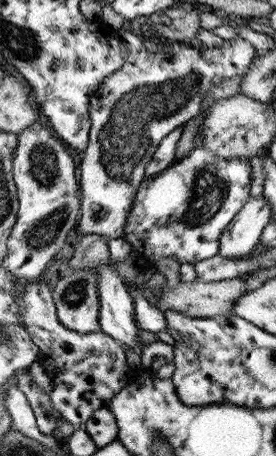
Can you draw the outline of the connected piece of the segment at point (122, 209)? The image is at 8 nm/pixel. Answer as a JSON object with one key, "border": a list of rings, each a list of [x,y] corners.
{"border":[[[125,27],[119,30],[119,33],[121,40],[128,47],[128,55],[125,64],[107,76],[90,99],[89,144],[83,151],[83,159],[79,166],[81,221],[77,230],[81,235],[97,234],[110,240],[124,236],[123,224],[127,222],[133,200],[145,178],[147,162],[153,158],[161,140],[200,113],[205,92],[211,86],[223,82],[225,78],[237,74],[244,75],[257,55],[257,49],[243,39],[225,39],[221,46],[201,48],[201,50],[175,46],[173,50],[167,52],[163,49],[163,52],[159,50],[153,53],[145,49],[140,38]]]}

